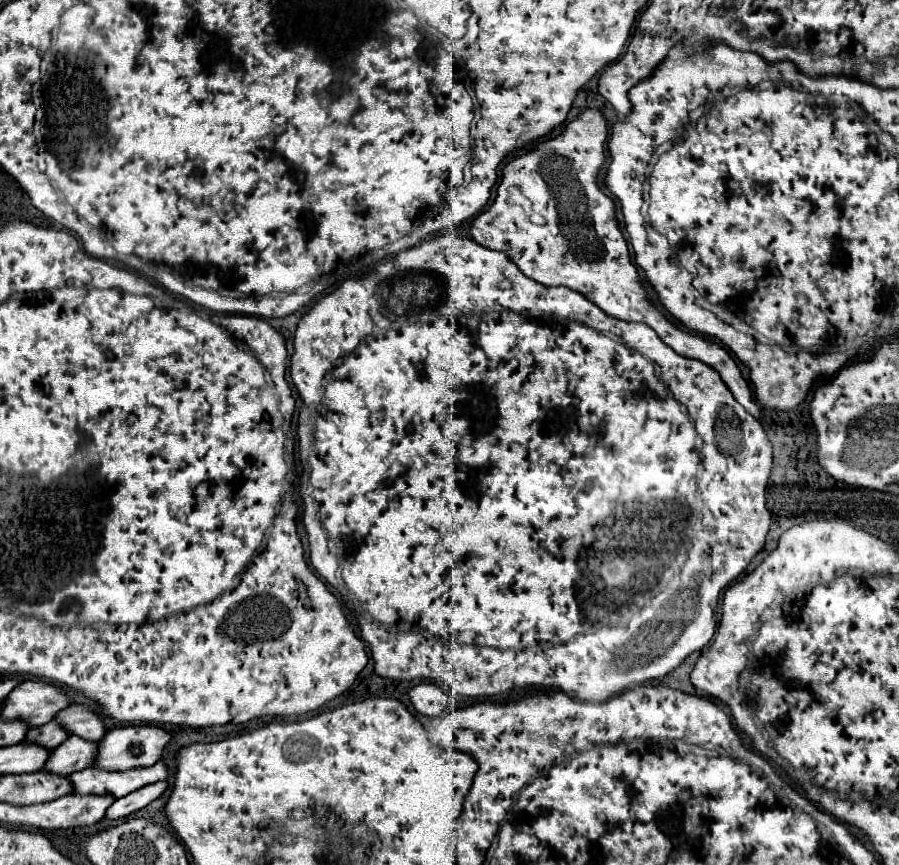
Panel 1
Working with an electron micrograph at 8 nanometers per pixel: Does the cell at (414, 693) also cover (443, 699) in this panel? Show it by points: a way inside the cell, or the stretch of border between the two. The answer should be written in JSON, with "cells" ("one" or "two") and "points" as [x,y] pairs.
{"cells":"one","points":[[428,695]]}

